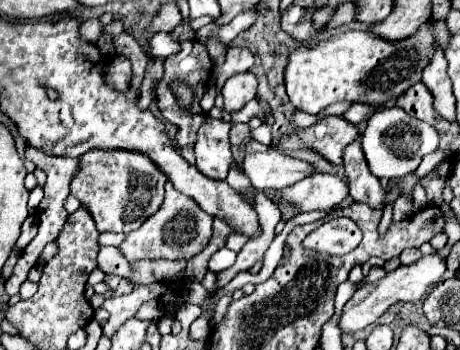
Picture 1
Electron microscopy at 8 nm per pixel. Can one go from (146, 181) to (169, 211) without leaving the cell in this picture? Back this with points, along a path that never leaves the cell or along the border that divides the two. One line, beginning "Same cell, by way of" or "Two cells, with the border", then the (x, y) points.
Two cells, with the border (127, 235), (140, 228), (150, 216), (153, 216), (160, 209), (165, 198), (165, 185), (168, 181)

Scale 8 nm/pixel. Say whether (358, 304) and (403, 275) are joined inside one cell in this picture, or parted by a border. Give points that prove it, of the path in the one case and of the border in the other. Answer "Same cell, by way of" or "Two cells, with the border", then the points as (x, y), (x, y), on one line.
Same cell, by way of (359, 305)

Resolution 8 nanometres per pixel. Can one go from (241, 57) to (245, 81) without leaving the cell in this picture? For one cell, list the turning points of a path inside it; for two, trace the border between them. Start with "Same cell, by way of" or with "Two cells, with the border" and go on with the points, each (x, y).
Two cells, with the border (230, 113), (226, 112), (223, 106), (222, 86), (230, 76), (250, 71)

